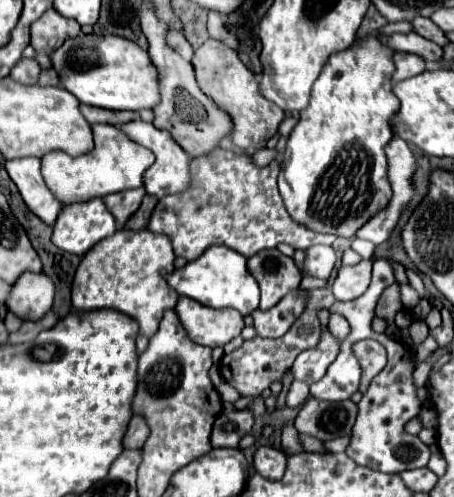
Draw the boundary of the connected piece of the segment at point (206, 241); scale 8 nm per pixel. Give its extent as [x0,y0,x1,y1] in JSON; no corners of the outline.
[148,149,336,261]

